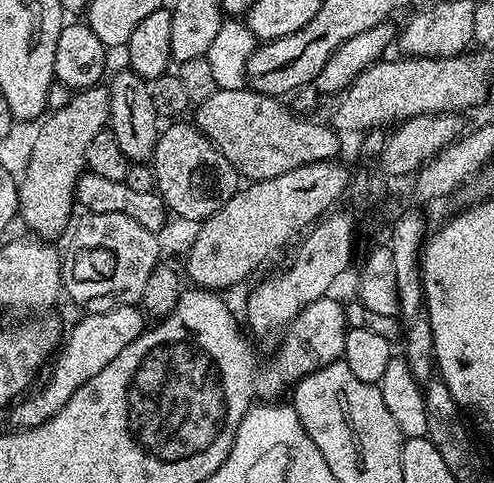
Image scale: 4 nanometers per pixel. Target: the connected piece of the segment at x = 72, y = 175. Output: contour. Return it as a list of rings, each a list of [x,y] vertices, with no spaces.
[[[94,86],[74,91],[69,97],[67,106],[58,112],[50,111],[41,120],[42,130],[36,139],[35,150],[32,151],[31,160],[27,170],[19,179],[17,193],[19,194],[19,220],[25,223],[30,233],[42,238],[54,238],[74,219],[75,193],[77,179],[86,171],[87,150],[91,142],[95,142],[95,134],[103,131],[109,124],[109,89],[105,86]]]

